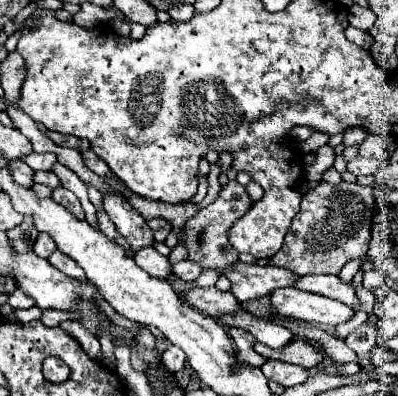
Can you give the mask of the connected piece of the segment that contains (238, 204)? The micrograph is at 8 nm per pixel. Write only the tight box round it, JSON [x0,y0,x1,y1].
[181,181,251,269]

